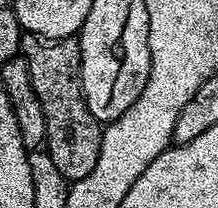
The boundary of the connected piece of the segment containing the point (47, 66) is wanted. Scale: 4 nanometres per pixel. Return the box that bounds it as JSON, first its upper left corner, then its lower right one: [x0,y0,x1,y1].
[20,34,103,182]

